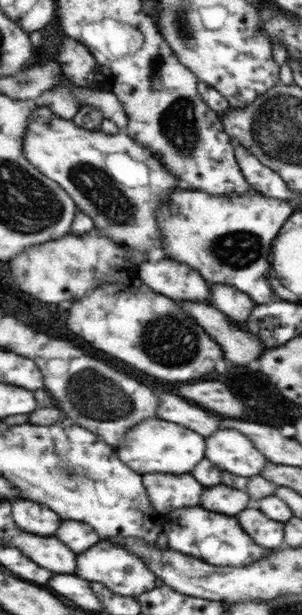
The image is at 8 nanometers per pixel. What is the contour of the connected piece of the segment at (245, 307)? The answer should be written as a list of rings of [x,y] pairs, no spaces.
[[[214,283],[210,298],[214,298],[216,307],[236,324],[245,327],[248,318],[256,305],[247,293],[229,284]]]

